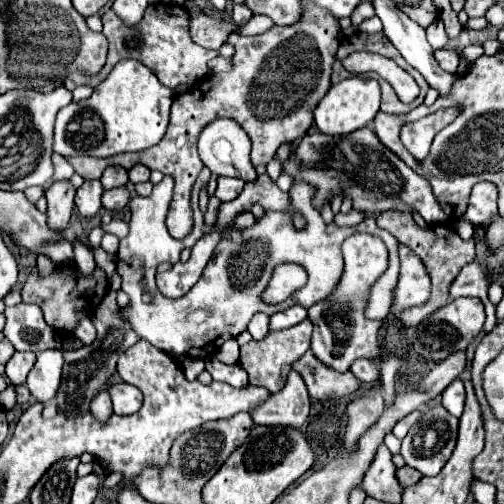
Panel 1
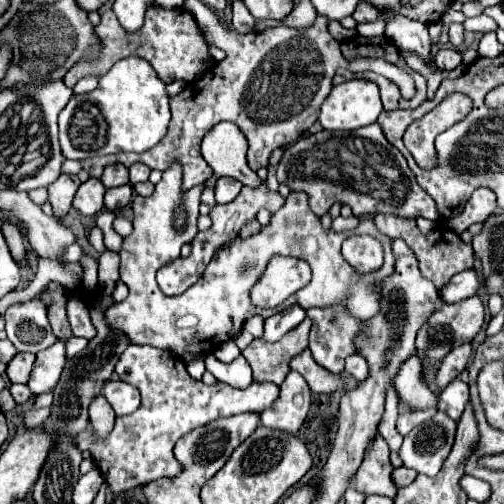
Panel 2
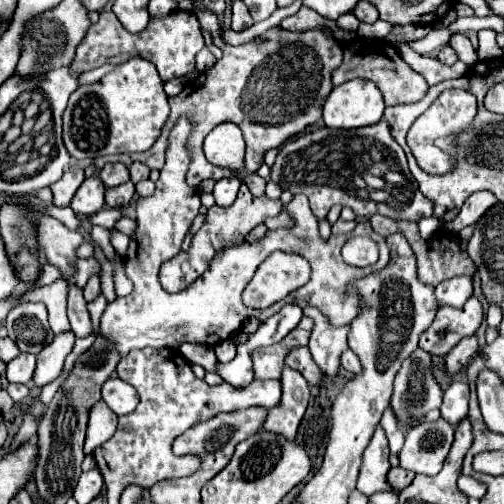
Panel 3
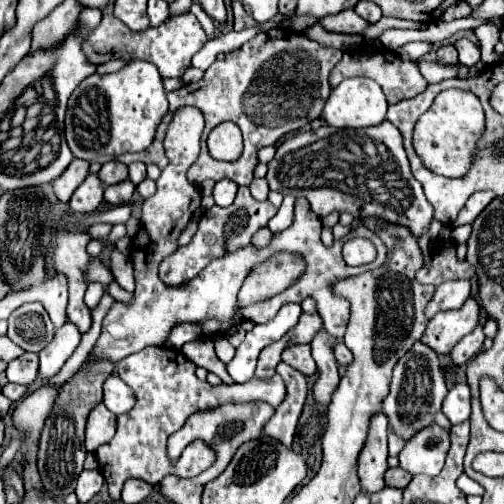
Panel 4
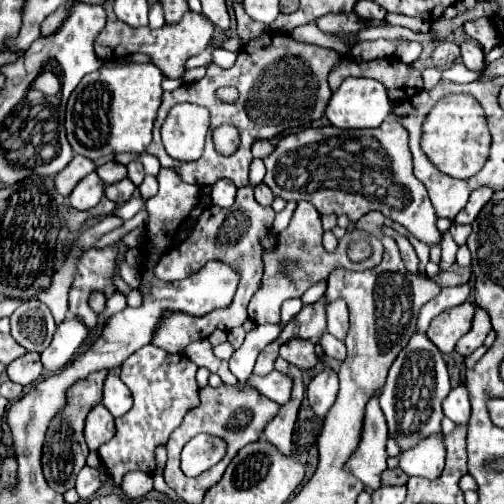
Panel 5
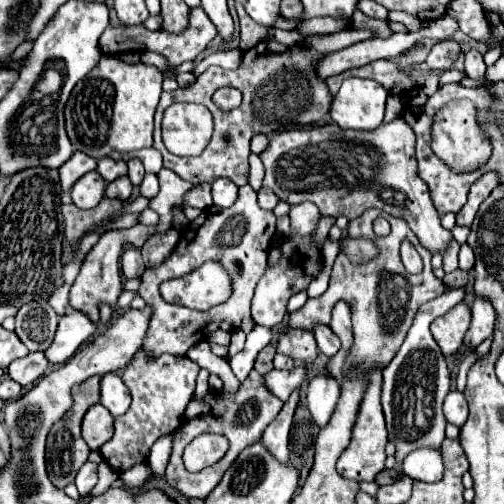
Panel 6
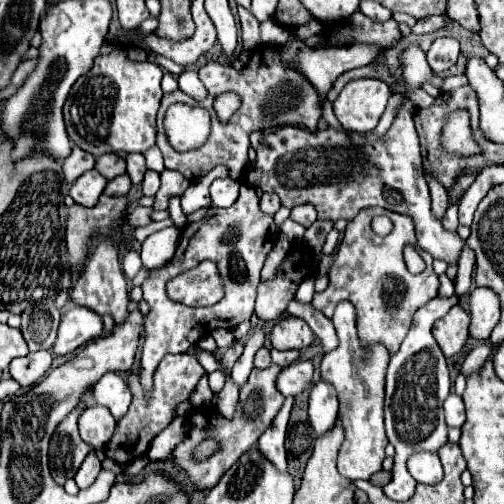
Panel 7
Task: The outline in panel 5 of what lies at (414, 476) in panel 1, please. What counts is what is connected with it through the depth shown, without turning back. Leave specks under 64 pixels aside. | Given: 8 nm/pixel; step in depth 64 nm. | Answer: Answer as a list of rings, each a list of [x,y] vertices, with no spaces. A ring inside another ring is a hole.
[[[394,468],[394,470],[384,470],[382,472],[382,484],[390,484],[390,486],[402,486],[408,482],[408,476],[400,470],[400,468]]]

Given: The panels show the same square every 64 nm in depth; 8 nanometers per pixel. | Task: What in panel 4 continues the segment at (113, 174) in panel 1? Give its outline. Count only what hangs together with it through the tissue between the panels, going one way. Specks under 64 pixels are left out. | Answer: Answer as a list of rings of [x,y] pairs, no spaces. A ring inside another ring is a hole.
[[[106,162],[106,164],[102,164],[102,168],[100,168],[100,172],[98,172],[98,178],[100,178],[106,186],[124,182],[124,180],[128,180],[128,168],[126,168],[122,162]]]

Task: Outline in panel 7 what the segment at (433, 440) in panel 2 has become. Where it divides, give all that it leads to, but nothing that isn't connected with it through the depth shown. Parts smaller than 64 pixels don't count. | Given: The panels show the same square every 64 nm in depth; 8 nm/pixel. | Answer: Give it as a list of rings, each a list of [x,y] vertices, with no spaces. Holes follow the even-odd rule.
[[[416,452],[406,462],[408,472],[420,484],[438,484],[444,476],[440,458],[436,452]]]

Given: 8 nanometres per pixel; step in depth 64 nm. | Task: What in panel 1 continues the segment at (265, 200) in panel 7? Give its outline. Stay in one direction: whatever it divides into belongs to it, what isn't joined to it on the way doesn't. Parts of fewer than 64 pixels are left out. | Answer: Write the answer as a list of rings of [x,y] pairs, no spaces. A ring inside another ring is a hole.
[[[228,118],[212,120],[198,136],[198,154],[204,166],[218,176],[242,178],[246,182],[256,180],[256,170],[250,162],[250,138],[236,120],[228,120]]]

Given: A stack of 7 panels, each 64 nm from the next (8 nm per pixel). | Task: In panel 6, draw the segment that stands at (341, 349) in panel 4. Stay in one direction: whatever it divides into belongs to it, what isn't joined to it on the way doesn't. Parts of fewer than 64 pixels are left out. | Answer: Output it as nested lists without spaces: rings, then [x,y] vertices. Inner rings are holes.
[[[316,326],[314,336],[316,336],[318,348],[320,348],[322,354],[334,356],[340,350],[340,340],[334,336],[334,332],[328,326]]]

